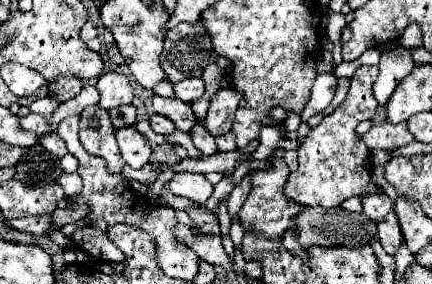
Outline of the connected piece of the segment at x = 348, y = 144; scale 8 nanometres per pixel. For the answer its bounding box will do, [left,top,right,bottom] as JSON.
[285,65,381,209]

